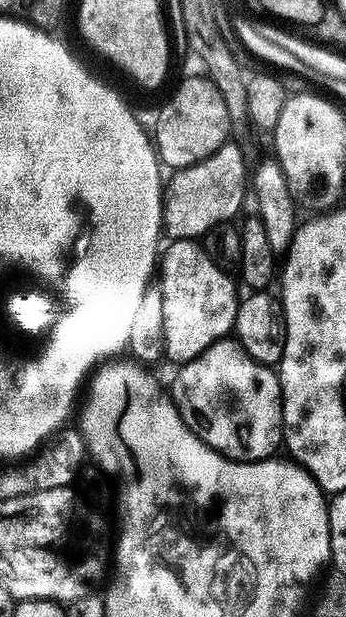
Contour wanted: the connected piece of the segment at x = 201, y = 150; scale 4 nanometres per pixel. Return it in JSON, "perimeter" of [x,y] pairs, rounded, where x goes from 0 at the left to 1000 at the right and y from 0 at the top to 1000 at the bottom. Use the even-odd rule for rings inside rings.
{"perimeter":[[[595,123],[540,125],[506,144],[506,152],[460,177],[460,191],[442,209],[442,233],[462,263],[486,276],[532,274],[558,264],[581,264],[627,238],[659,233],[671,220],[650,162],[627,139]]]}

